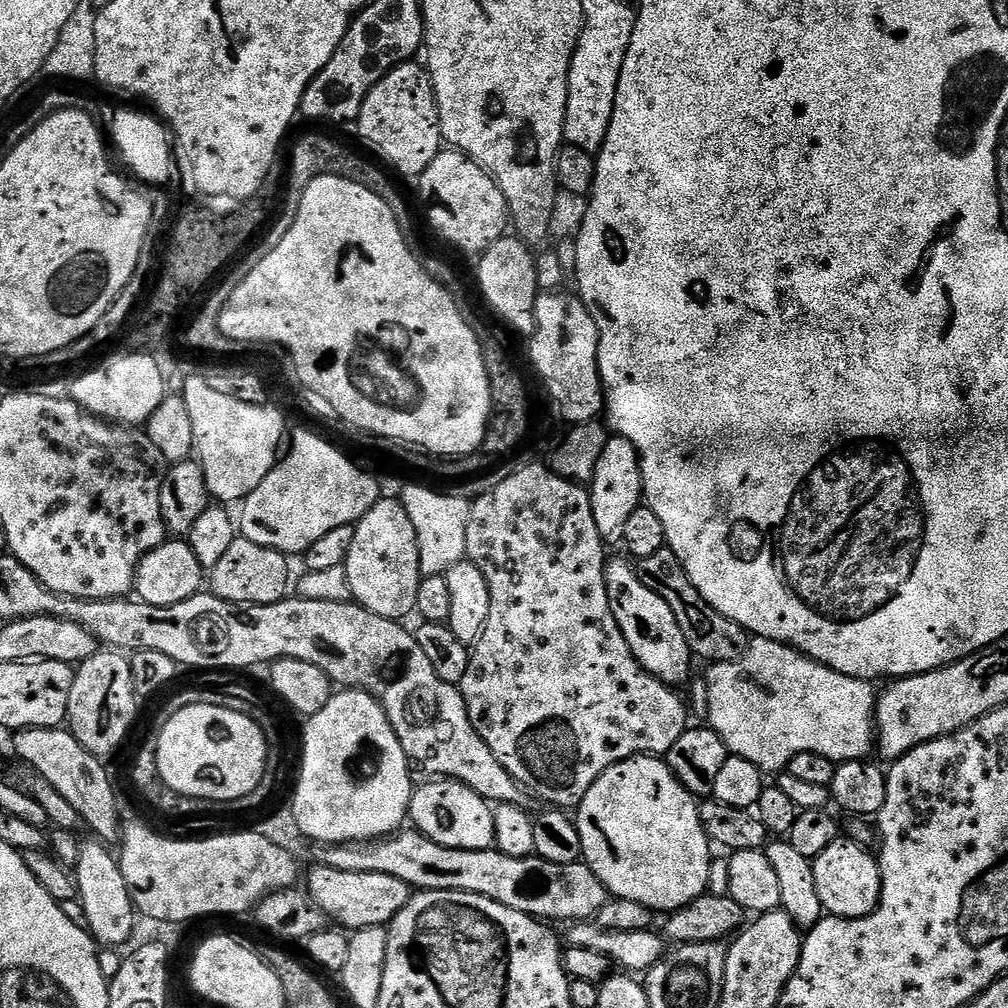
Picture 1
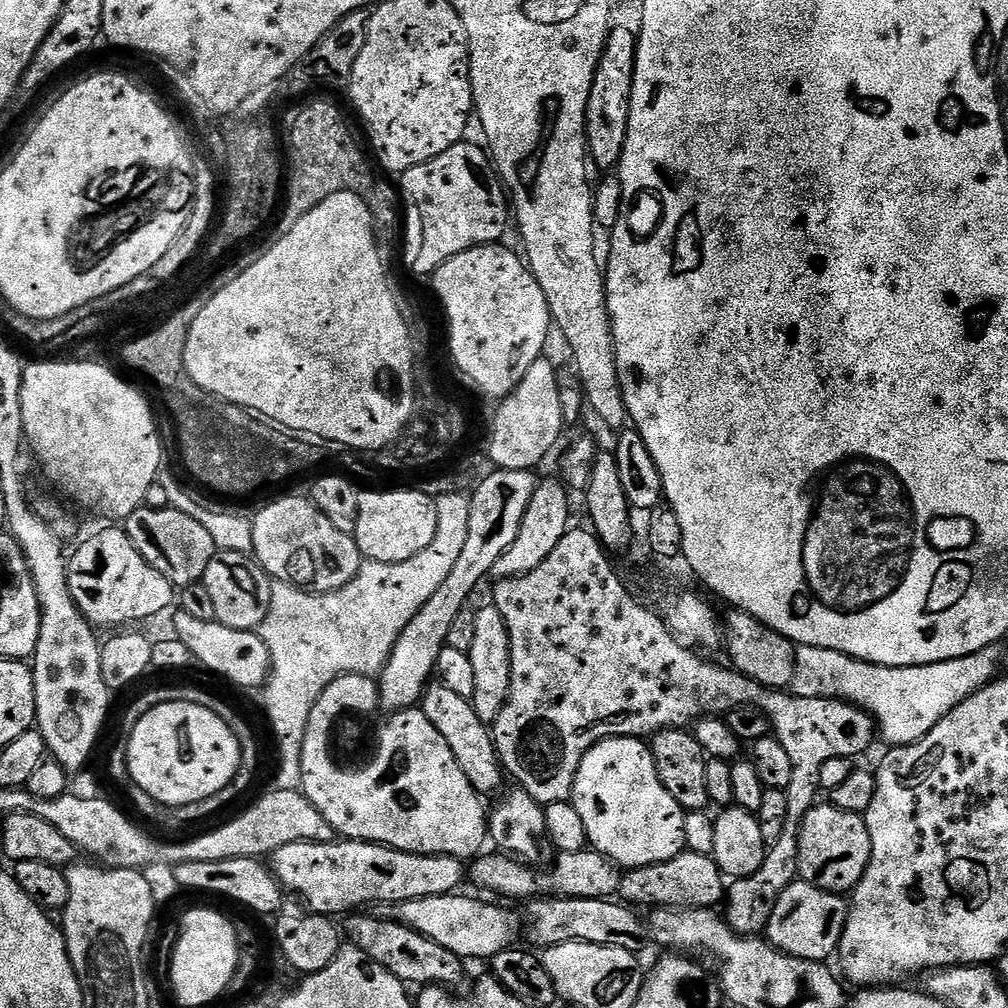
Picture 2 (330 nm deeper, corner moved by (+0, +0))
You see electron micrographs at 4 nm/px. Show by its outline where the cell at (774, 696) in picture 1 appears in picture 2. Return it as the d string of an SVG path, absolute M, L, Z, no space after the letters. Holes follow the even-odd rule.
M801 644L796 650L796 670L790 688L802 698L844 700L856 705L872 717L879 739L881 736L888 746L919 744L950 710L997 679L1001 671L1000 650L993 646L946 662L891 668L847 656L838 650Z

